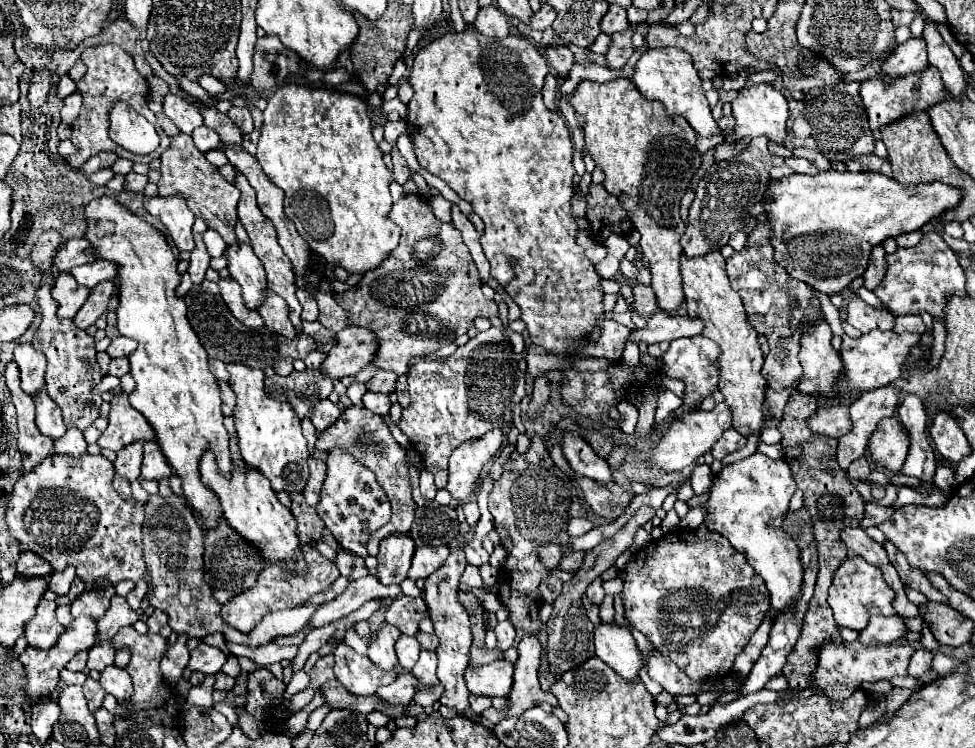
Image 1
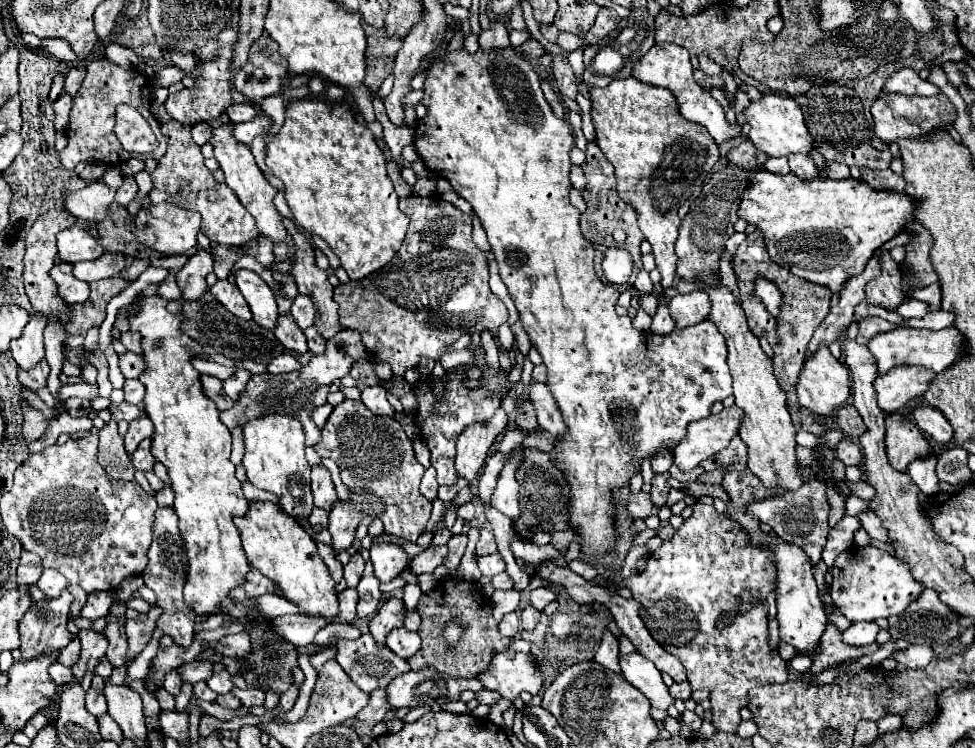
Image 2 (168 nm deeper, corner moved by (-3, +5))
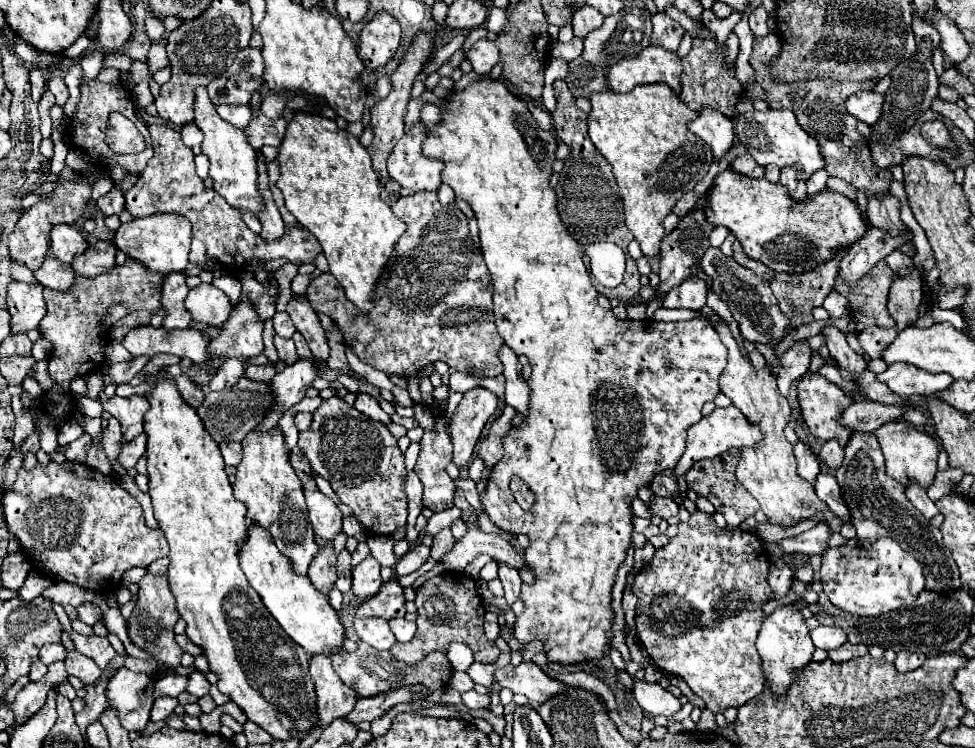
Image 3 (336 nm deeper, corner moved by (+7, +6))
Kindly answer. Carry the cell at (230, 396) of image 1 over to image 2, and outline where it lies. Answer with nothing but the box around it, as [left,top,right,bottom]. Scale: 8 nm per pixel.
[200,374,234,410]

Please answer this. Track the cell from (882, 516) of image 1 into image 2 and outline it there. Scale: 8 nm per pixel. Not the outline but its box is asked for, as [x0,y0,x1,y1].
[822,516,860,566]

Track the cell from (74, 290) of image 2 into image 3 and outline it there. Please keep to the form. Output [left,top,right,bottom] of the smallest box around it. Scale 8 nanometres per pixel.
[34,257,76,293]

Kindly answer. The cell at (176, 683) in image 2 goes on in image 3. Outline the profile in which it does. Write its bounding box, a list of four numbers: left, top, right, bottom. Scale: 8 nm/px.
[150,697,178,723]

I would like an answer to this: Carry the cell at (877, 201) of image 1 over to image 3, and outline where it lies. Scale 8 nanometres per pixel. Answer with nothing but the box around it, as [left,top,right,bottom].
[704,169,870,273]

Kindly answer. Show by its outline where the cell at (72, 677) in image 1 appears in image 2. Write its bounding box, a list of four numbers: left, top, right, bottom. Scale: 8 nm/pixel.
[48,662,72,686]

